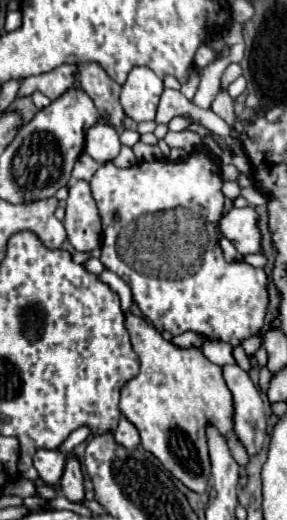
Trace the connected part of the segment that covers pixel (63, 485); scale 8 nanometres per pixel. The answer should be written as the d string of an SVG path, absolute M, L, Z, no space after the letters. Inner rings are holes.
M70 457L60 481L60 491L72 503L84 503L84 483L82 483L82 469L76 457Z

